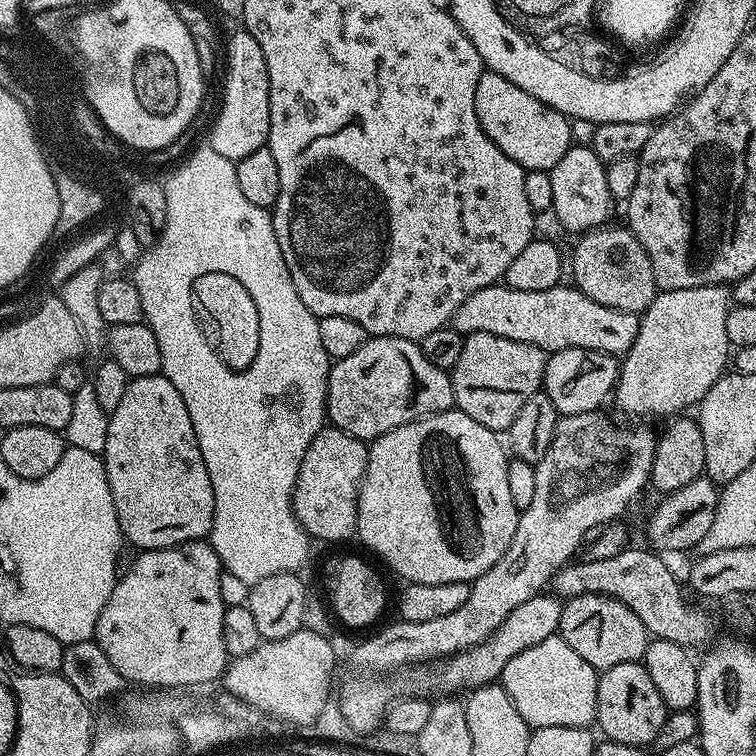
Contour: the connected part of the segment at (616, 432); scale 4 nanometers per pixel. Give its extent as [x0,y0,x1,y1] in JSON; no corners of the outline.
[352,410,657,674]

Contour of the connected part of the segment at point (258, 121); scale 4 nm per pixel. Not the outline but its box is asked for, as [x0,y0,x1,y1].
[210,30,270,161]

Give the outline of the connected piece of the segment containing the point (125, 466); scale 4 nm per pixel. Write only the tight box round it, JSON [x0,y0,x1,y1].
[102,374,214,550]

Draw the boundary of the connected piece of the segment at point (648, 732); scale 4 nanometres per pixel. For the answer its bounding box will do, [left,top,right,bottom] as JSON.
[595,662,669,745]

